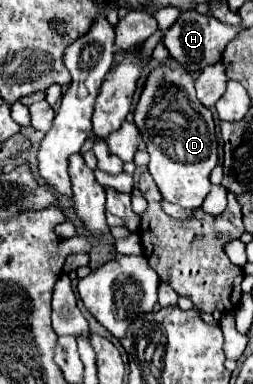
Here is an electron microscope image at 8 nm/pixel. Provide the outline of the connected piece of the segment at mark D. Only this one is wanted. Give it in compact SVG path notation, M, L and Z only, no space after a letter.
M167 58L161 66L151 70L143 86L141 98L135 106L135 124L143 136L143 142L147 144L147 152L151 156L149 174L153 176L163 200L177 204L181 208L199 208L211 190L209 174L217 166L217 136L215 136L215 122L211 110L199 104L199 100L195 98L195 76L179 64L175 64L173 68L171 58Z

